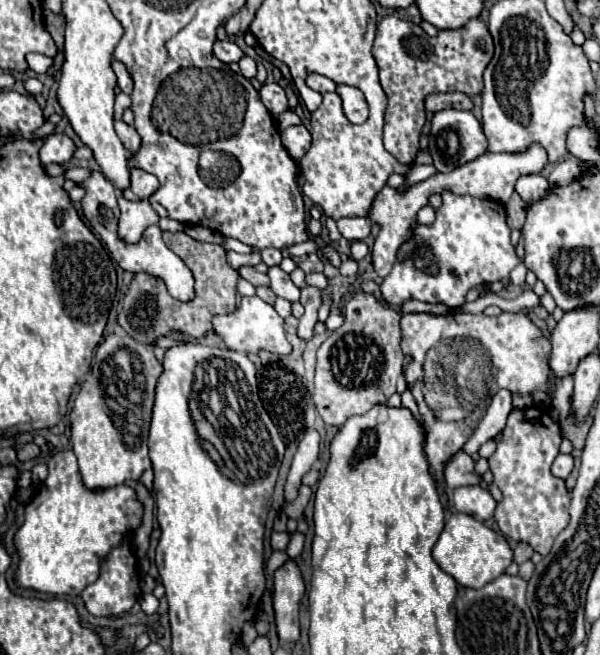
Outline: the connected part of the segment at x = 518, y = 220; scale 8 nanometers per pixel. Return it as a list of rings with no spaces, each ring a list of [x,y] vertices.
[[[513,194],[511,200],[507,202],[507,226],[511,230],[521,230],[523,228],[523,222],[525,222],[525,202]]]

